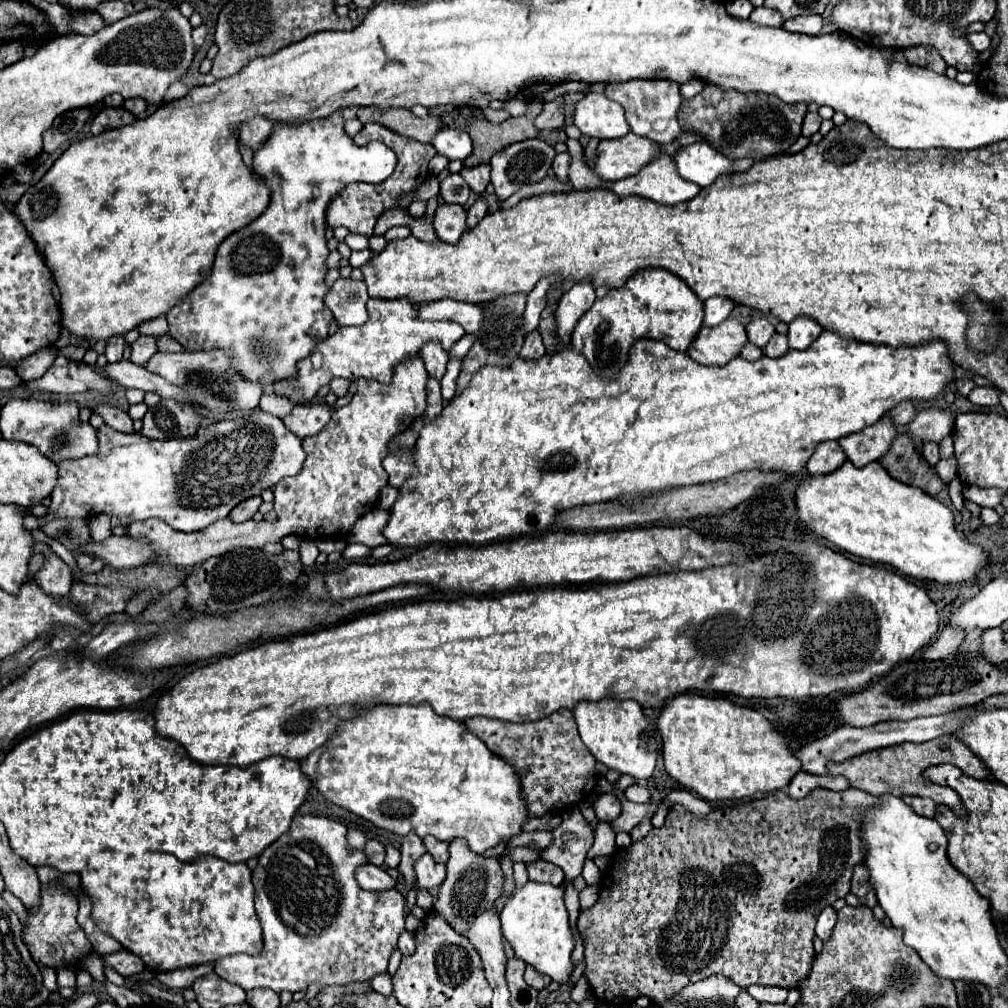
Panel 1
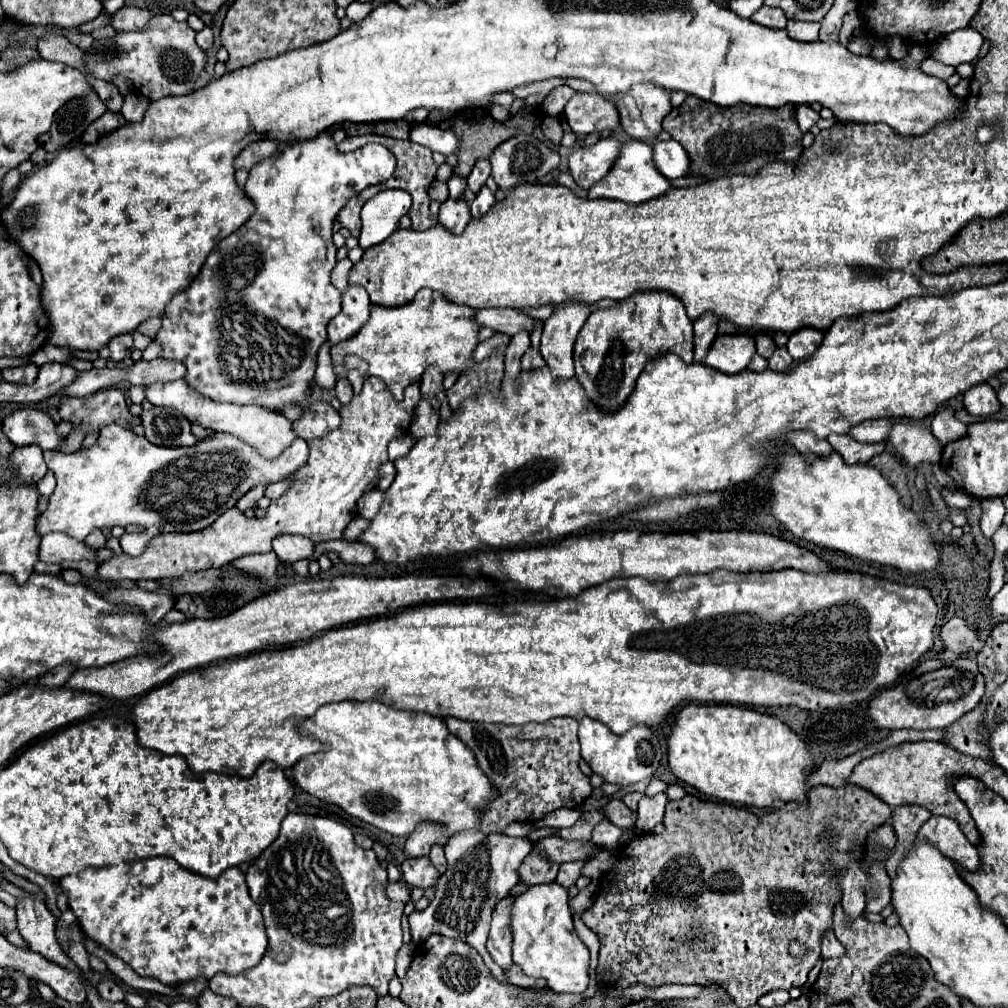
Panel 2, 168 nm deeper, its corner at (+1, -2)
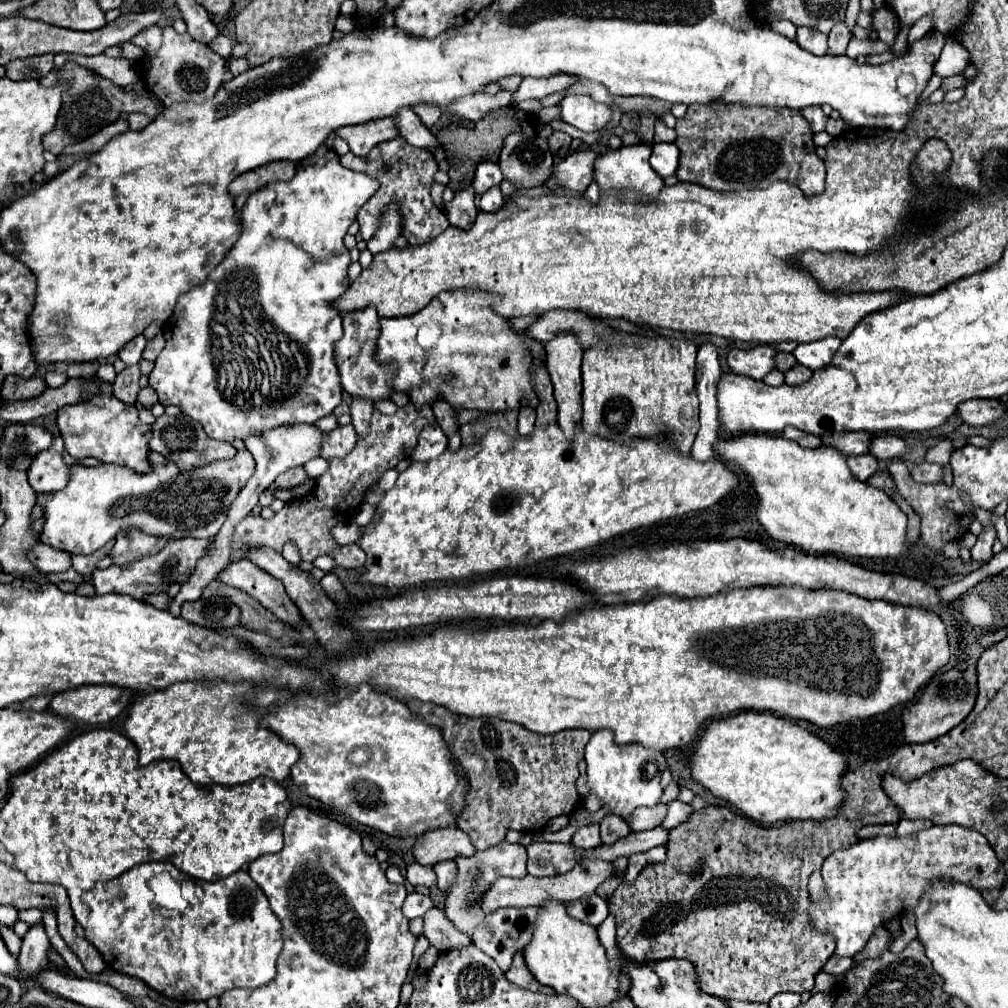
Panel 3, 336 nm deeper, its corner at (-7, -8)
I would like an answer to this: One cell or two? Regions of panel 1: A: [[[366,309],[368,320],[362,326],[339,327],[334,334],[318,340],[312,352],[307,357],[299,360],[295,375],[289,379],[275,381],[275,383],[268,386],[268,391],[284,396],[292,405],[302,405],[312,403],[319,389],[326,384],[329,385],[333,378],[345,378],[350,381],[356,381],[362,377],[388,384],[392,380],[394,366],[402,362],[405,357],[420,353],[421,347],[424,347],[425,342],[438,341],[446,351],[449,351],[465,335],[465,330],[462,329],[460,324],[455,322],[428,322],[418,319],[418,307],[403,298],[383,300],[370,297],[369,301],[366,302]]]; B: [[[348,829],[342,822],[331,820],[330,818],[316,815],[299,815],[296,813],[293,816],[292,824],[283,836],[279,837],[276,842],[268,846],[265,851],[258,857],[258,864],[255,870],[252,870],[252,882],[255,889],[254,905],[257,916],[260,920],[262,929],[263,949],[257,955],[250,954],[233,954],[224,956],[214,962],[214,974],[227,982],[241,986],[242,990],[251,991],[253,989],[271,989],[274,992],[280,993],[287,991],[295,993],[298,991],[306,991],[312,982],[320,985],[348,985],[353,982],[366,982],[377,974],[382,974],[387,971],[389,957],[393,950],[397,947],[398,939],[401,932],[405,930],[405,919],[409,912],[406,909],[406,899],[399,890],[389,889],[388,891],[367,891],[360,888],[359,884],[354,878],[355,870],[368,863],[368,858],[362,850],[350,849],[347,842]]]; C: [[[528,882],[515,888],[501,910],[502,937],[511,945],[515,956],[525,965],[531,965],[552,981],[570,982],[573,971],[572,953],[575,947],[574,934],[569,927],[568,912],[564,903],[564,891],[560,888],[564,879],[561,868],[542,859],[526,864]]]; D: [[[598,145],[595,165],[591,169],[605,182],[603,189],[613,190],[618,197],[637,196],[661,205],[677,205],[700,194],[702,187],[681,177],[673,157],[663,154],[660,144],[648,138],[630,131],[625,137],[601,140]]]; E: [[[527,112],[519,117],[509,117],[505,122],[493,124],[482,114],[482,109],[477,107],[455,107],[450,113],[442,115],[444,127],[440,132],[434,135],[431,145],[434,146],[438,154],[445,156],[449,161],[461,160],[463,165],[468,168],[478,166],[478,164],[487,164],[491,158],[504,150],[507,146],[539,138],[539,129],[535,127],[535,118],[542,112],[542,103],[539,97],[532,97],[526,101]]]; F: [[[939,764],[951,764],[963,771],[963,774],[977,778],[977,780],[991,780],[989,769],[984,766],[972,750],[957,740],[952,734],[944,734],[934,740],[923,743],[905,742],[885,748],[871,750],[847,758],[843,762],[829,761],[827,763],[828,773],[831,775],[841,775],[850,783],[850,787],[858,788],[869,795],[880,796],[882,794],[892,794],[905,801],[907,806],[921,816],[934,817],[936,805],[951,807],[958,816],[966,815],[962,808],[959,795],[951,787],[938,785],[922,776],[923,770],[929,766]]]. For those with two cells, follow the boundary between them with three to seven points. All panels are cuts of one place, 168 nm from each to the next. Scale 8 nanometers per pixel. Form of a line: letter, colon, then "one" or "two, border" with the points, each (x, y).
A: one
B: one
C: two, border (529, 880), (551, 883), (559, 887)
D: two, border (662, 153), (659, 153), (636, 173), (605, 182)
E: two, border (444, 127), (462, 129), (472, 141), (471, 152), (463, 161)
F: two, border (902, 797), (905, 794), (929, 797), (936, 804)

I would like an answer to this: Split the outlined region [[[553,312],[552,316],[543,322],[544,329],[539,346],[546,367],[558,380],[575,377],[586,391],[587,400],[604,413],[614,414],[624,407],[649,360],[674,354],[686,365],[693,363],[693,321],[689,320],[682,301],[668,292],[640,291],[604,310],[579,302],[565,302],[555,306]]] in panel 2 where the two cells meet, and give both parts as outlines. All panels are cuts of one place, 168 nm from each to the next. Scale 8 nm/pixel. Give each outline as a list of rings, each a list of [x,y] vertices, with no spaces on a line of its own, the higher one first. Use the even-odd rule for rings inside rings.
[[[640,291],[619,301],[608,309],[592,308],[591,314],[580,329],[574,345],[573,360],[575,379],[586,391],[586,398],[592,405],[607,414],[614,414],[624,407],[632,394],[638,377],[641,376],[649,360],[666,354],[674,354],[688,365],[694,357],[693,321],[689,320],[682,301],[663,291]]]
[[[565,302],[555,306],[552,316],[543,322],[539,352],[558,380],[575,377],[574,345],[591,311],[579,302]]]

